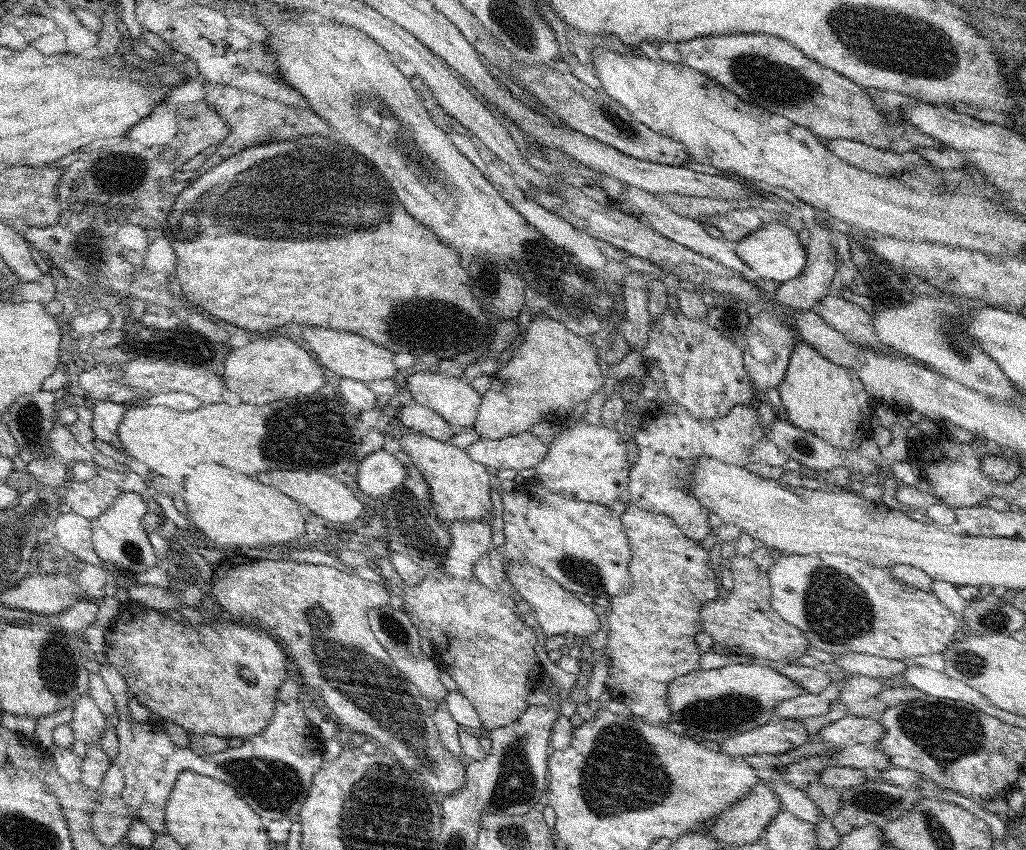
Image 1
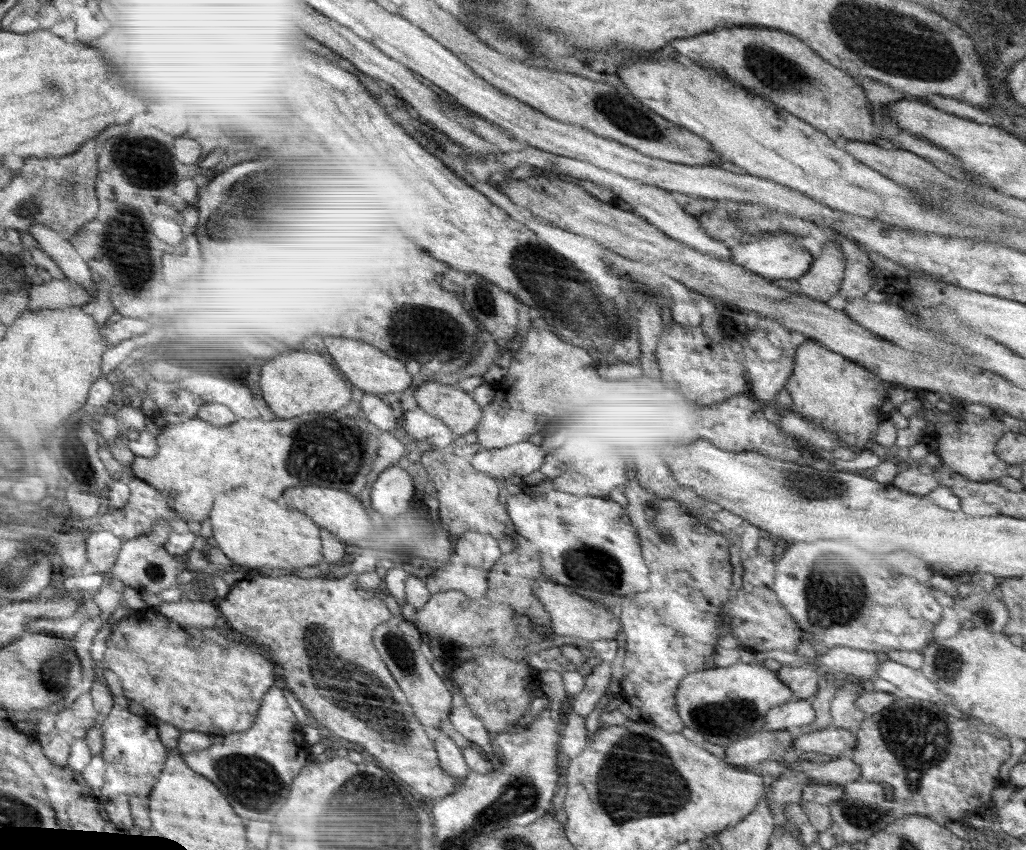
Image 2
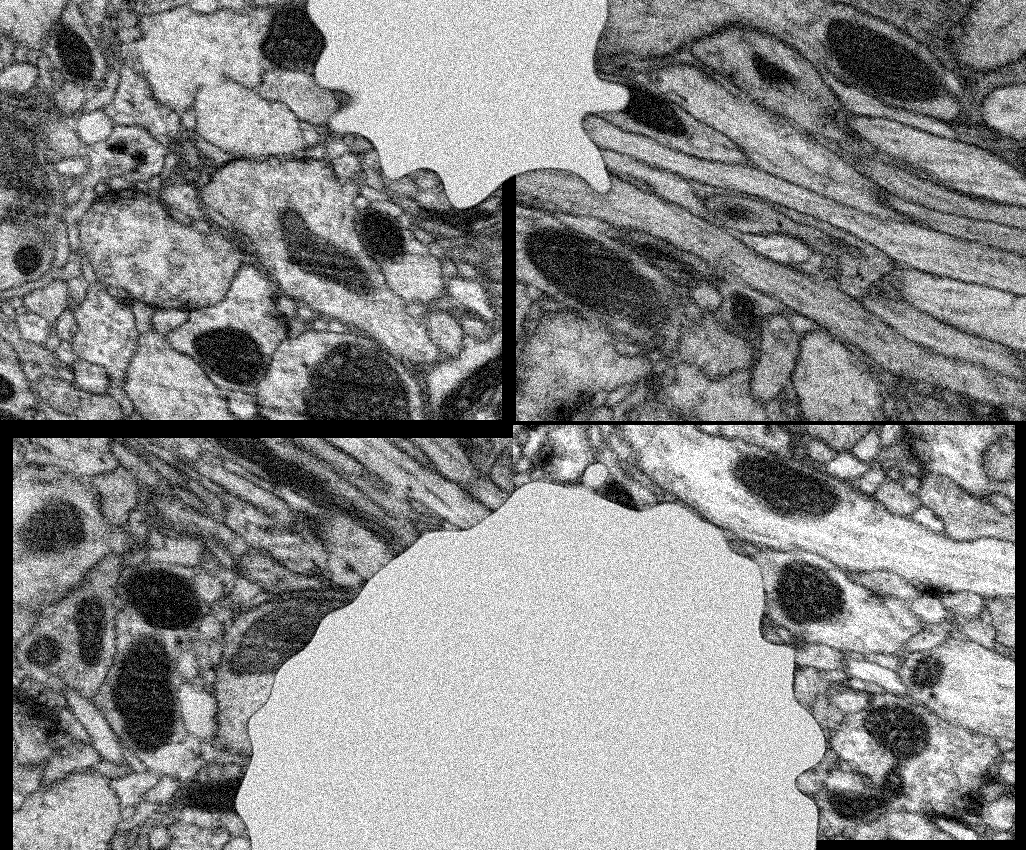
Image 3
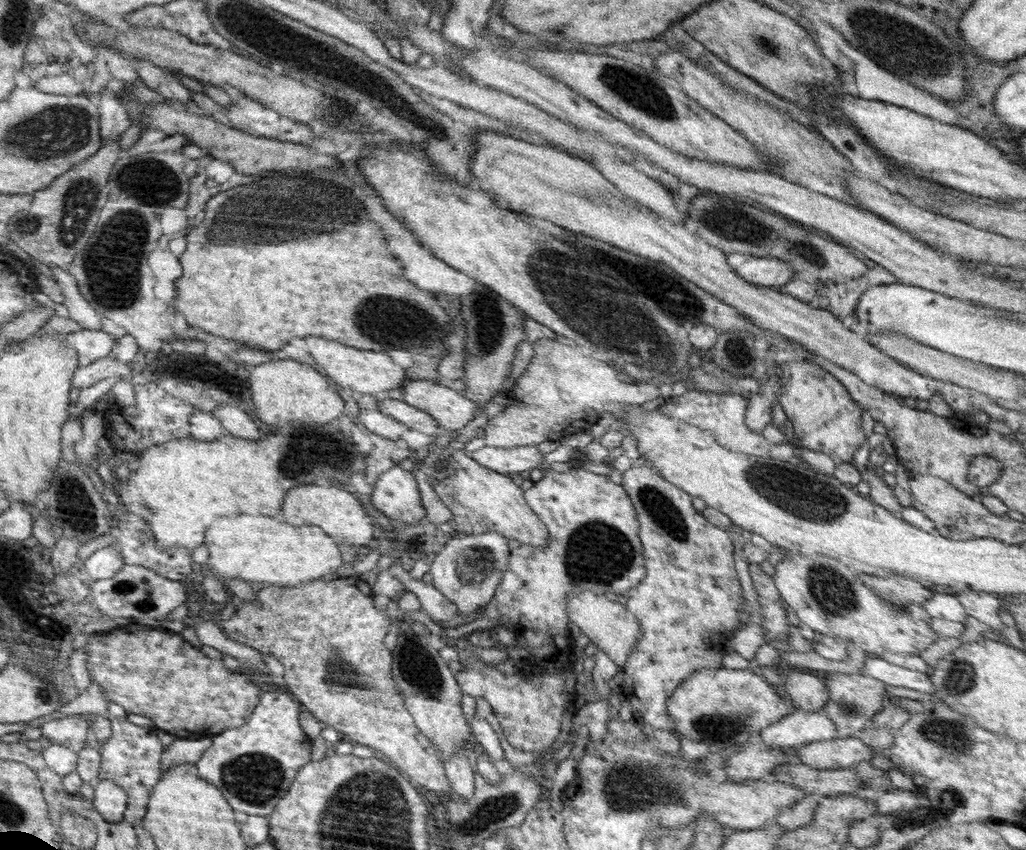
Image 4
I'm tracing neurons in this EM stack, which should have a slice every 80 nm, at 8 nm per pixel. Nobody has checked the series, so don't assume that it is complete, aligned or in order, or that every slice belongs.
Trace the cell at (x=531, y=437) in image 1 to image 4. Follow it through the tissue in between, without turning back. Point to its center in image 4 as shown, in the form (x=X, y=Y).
(x=506, y=460)

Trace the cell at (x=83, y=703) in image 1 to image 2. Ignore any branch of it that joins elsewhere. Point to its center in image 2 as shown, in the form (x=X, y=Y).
(x=76, y=719)

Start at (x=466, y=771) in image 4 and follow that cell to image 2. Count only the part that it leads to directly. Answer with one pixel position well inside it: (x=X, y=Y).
(x=450, y=755)

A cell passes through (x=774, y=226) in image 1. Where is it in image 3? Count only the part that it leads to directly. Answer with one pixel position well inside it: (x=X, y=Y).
(x=783, y=248)

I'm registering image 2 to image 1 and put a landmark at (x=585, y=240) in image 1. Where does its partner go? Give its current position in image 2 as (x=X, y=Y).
(x=578, y=243)

